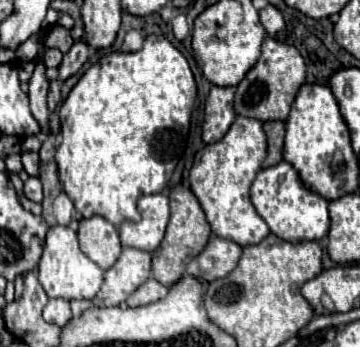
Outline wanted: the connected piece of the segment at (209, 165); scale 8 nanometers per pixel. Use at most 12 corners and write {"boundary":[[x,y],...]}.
{"boundary":[[237,116],[189,172],[215,236],[259,244],[249,200],[267,154],[259,120]]}

